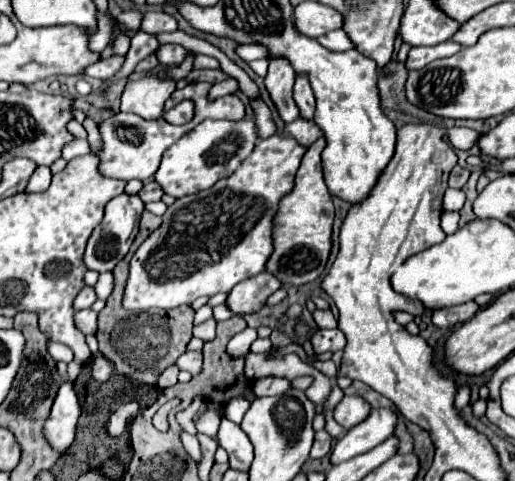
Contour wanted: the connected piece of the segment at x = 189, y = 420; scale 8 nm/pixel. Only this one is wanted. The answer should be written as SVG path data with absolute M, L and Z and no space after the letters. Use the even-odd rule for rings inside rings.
M197 395L188 408L179 411L176 415L176 419L183 430L192 435L198 433L195 424L193 423L193 416L196 414L203 402L204 399L200 395Z

